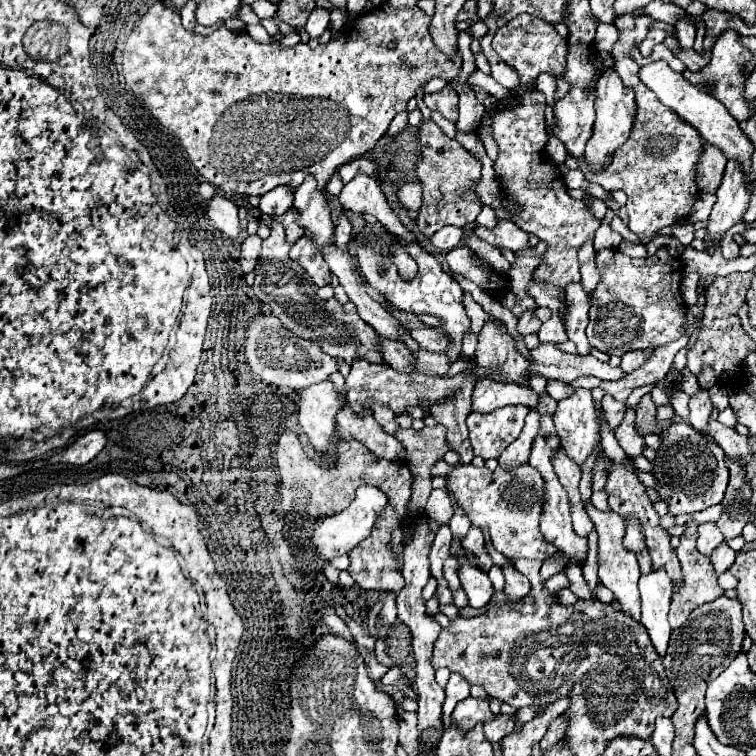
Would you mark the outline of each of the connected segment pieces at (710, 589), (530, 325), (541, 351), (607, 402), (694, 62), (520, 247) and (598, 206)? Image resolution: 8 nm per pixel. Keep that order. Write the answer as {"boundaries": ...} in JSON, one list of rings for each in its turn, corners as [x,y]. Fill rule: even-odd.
{"boundaries":[[[[694,521],[688,523],[686,531],[680,537],[680,545],[676,549],[680,565],[682,565],[682,585],[676,587],[674,593],[672,593],[672,603],[670,603],[670,625],[672,625],[672,629],[678,629],[680,625],[684,625],[690,611],[694,611],[696,607],[700,607],[704,603],[710,603],[710,601],[724,595],[724,589],[718,585],[718,575],[714,571],[714,565],[712,565],[710,557],[704,557],[696,549],[696,539],[698,539],[696,527],[698,527],[698,523],[694,523]]],[[[526,309],[520,317],[518,317],[518,333],[520,335],[528,335],[528,333],[538,333],[542,321],[534,315],[536,309]]],[[[540,343],[536,349],[530,351],[528,359],[528,373],[542,375],[546,379],[560,379],[564,383],[572,383],[582,375],[594,375],[598,379],[620,379],[624,373],[608,363],[594,359],[592,355],[568,355],[558,349],[554,343]]],[[[604,395],[604,397],[602,397],[602,407],[604,407],[606,421],[610,423],[612,429],[616,429],[616,425],[618,425],[618,423],[624,419],[624,415],[626,415],[626,403],[614,399],[612,395]]],[[[680,49],[680,53],[676,53],[676,57],[678,57],[690,71],[700,71],[704,65],[708,65],[708,61],[710,61],[710,51],[706,51],[706,55],[698,55],[694,49]]],[[[500,219],[494,229],[476,227],[476,237],[490,243],[492,247],[504,247],[510,251],[526,251],[528,249],[528,233],[524,233],[516,223]]],[[[588,195],[588,197],[586,197],[586,201],[588,201],[588,205],[590,205],[590,211],[596,215],[596,219],[600,219],[600,221],[602,221],[604,213],[608,211],[608,207],[604,207],[604,201],[602,201],[602,199],[596,199],[594,195]]]]}

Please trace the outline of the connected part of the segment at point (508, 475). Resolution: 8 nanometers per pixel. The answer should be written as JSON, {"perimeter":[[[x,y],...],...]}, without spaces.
{"perimeter":[[[460,463],[448,475],[448,489],[458,501],[458,507],[472,521],[472,525],[488,529],[492,545],[508,559],[544,561],[556,551],[556,547],[546,541],[540,531],[540,515],[544,505],[544,477],[528,463],[514,469],[498,467],[496,471],[490,471],[488,467],[478,469],[472,463]]]}

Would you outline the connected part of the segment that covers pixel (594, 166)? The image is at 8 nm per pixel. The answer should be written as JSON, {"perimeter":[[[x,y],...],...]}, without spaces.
{"perimeter":[[[610,67],[602,73],[602,77],[596,83],[596,123],[594,123],[594,133],[588,139],[584,159],[588,163],[590,171],[602,171],[608,163],[608,155],[612,155],[630,135],[634,115],[636,115],[636,103],[634,103],[634,93],[632,89],[624,87],[618,73]]]}

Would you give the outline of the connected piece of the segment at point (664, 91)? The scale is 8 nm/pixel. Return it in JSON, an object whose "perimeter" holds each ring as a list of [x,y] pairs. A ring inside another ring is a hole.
{"perimeter":[[[656,61],[650,65],[640,67],[640,79],[642,83],[656,93],[656,97],[660,99],[660,103],[664,103],[666,107],[670,107],[672,111],[676,111],[686,123],[690,123],[692,127],[696,127],[702,135],[704,141],[708,141],[710,145],[718,147],[726,159],[740,163],[740,167],[744,169],[744,175],[750,175],[750,165],[752,165],[752,151],[754,145],[752,141],[748,141],[748,137],[744,135],[744,131],[740,129],[738,121],[730,115],[730,111],[724,107],[724,103],[720,103],[718,99],[712,99],[708,93],[698,91],[692,83],[688,83],[682,73],[674,73],[668,63],[664,61]]]}

